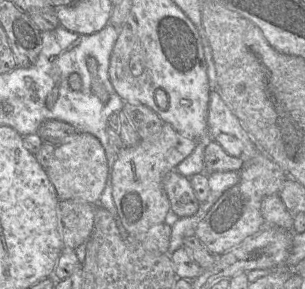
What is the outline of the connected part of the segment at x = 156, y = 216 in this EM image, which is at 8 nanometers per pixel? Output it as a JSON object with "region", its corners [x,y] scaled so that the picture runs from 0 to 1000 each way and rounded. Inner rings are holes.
{"region":[[[534,426],[515,464],[459,481],[439,505],[410,505],[384,533],[364,612],[367,675],[387,751],[423,810],[472,806],[498,782],[541,768],[561,720],[534,619],[630,529],[643,488],[587,460],[557,429]]]}

